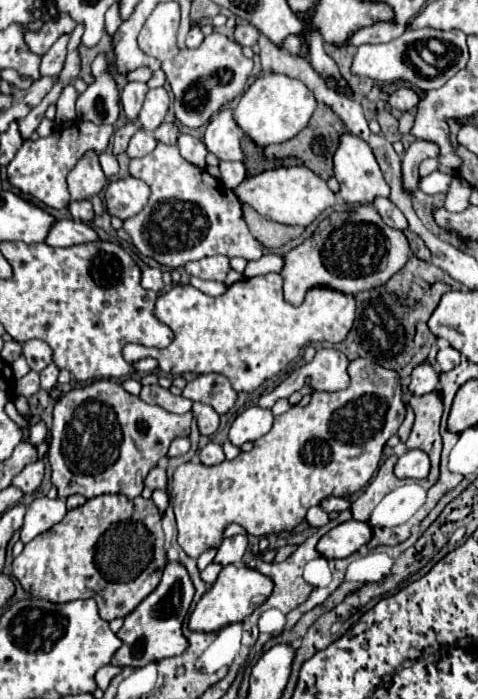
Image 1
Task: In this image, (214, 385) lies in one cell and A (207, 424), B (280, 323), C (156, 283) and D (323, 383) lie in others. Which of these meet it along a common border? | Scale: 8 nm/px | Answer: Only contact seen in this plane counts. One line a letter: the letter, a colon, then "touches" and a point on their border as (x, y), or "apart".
A: touches (208, 405)
B: touches (223, 375)
C: apart
D: apart

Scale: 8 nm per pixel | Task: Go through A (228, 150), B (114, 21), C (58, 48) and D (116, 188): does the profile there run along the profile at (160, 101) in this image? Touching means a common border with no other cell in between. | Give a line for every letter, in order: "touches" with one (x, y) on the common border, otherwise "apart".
A: apart
B: apart
C: apart
D: apart

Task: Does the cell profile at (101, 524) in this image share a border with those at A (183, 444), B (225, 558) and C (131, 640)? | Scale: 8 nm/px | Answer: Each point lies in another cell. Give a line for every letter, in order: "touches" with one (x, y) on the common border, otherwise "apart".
A: apart
B: apart
C: touches (149, 594)

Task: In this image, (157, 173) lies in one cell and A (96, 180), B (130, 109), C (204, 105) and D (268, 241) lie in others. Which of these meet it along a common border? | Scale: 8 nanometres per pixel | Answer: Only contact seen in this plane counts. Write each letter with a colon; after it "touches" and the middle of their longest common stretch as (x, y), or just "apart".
A: apart
B: apart
C: apart
D: touches (249, 229)

